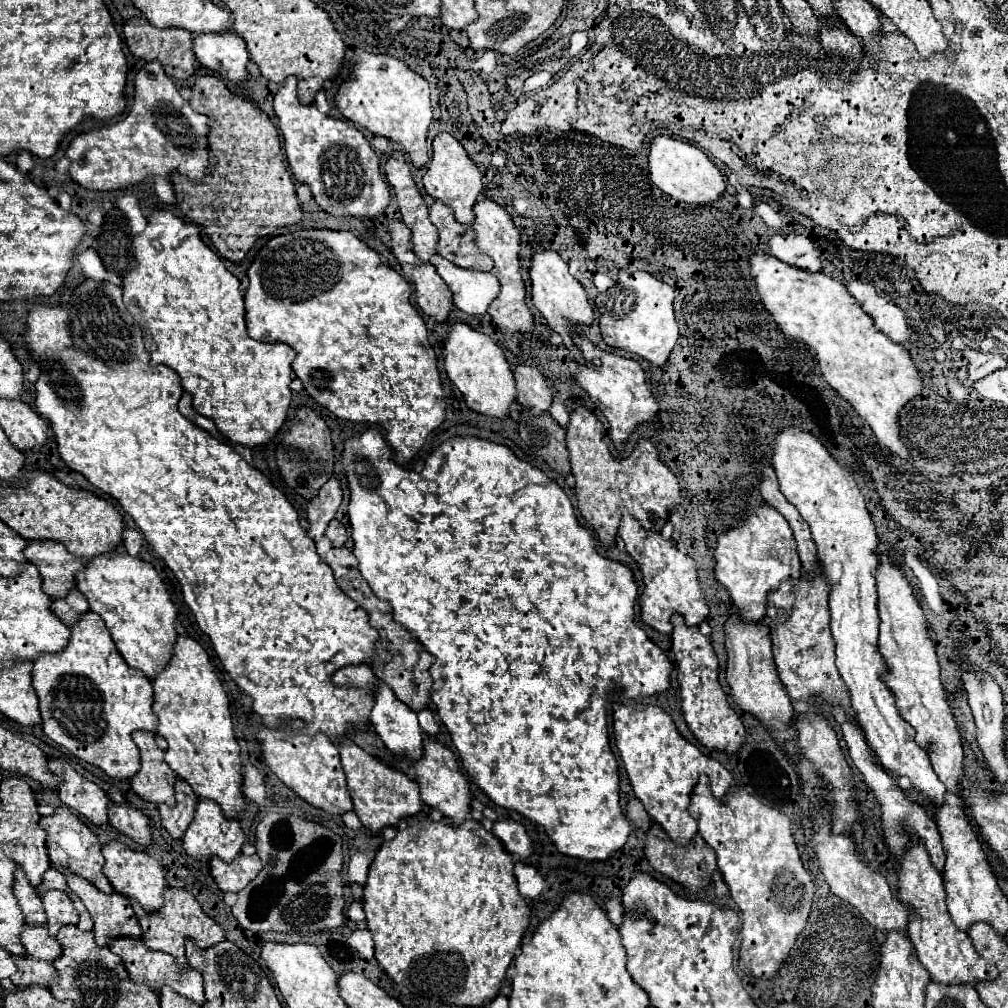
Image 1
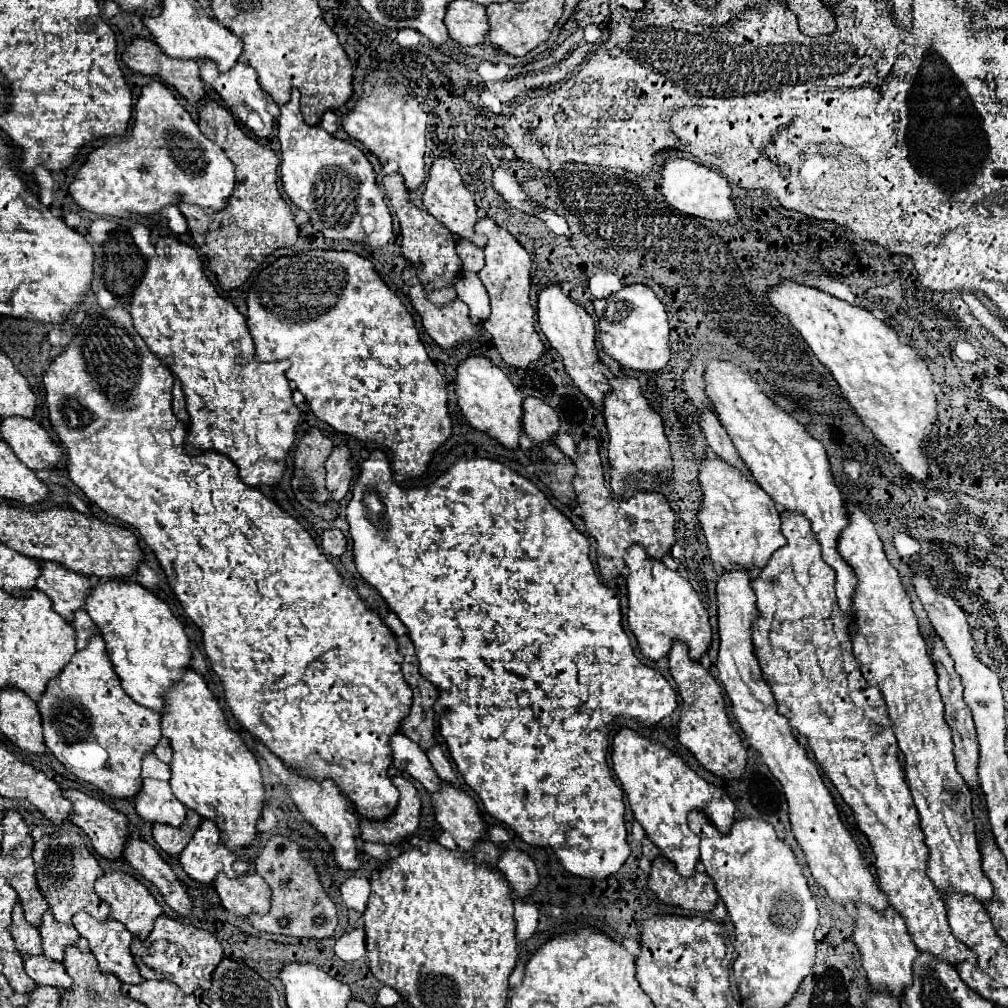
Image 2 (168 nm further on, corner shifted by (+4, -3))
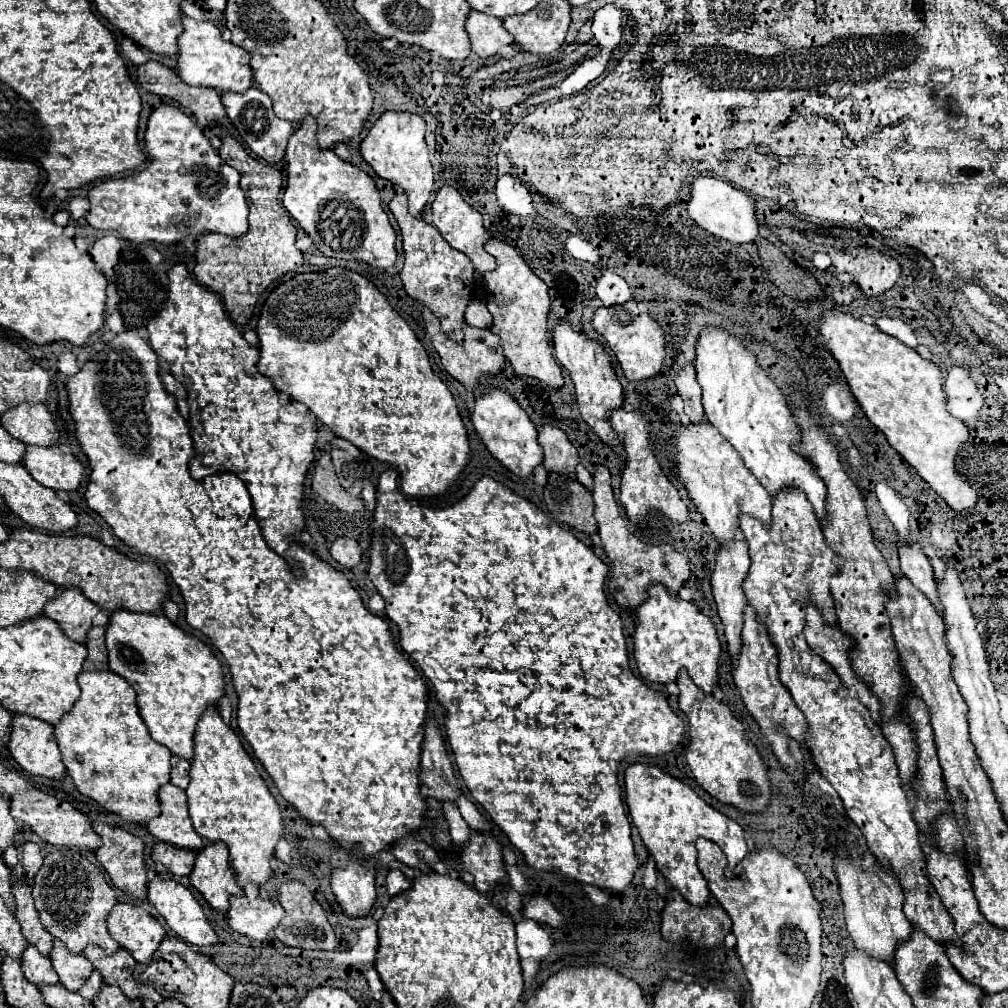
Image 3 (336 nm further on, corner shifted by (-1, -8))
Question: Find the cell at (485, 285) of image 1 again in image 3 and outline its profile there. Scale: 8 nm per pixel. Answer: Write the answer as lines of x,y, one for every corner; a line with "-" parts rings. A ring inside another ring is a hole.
472,299
468,309
466,309
466,323
470,327
478,327
478,329
488,329
492,325
492,315
486,309
486,303

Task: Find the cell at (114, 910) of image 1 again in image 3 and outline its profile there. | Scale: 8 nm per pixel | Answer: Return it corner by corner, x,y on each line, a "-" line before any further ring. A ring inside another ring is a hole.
86,947
82,955
86,955
86,959
92,961
94,969
98,969
102,973
104,983
120,987
128,999
132,999
132,1001
134,999
152,999
156,1003
160,1003
164,999
154,987
140,985
134,981
132,973
134,973
136,961
132,959
132,955
128,951
118,949
116,955
108,957
108,955
104,955
104,951
100,947

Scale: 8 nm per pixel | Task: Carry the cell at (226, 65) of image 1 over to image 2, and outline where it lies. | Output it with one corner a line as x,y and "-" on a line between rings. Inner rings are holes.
209,58
201,60
201,78
207,86
211,86
227,104
227,108
249,128
253,130
255,136
263,138
269,136
273,130
273,116
267,114
267,102
263,98
263,90
259,90
259,82
257,82
257,74
249,64
237,62
237,66
233,66
233,70
221,72
217,70
217,66
213,66
213,62
209,62

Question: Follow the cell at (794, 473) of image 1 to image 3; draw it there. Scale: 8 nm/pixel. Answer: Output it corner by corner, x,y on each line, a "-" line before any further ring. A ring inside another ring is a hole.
706,325
706,327
702,327
702,331
698,335
698,341
696,341
694,369
696,369
696,379
702,387
702,405
704,405
704,413
708,417
708,421
742,455
746,467
756,475
756,479
764,485
764,489
770,495
776,495
780,489
784,489
788,485
798,487
800,491
806,493
806,497
812,503
816,515
822,519
826,515
826,509
824,509
824,499
826,499
824,481
818,479
818,475
814,473
814,469
810,467
810,463
802,455
792,451
790,445
794,445
800,439
798,427
794,423
790,407
786,407
786,399
784,399
782,391
766,375
766,371
758,365
756,355
752,351
748,351
746,345
736,335
732,335
730,331
714,327
714,325

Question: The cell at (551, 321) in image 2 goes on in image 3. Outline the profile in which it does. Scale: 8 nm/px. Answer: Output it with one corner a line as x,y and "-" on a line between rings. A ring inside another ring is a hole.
558,323
552,331
552,339
554,339
554,355
556,361
568,369
570,379
574,383
574,393
576,393
576,403
580,409
582,419
590,425
590,429
598,435
598,439
602,443
606,443
608,447
612,447
612,451
618,455
620,461
626,459
626,451
622,447
622,441
618,441
618,435
610,423
610,413
618,407
622,407
624,403
624,393
622,393
622,385
616,379
616,373
610,365
610,357
604,351
602,345
598,345
596,341
590,341
584,333
576,333
572,329
570,323

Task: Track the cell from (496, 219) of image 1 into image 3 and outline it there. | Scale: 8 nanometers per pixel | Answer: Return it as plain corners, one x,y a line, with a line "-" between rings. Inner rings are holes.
492,237
486,243
486,251
496,259
496,269
486,273
488,289
488,311
494,317
490,331
500,337
506,359
518,375
536,377
548,387
560,389
564,385
560,365
552,355
550,335
548,335
548,313
550,313
550,295
546,283
532,273
524,259
502,239

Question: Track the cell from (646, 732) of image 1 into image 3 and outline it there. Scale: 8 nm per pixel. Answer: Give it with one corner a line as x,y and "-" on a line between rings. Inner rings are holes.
642,763
630,765
624,773
624,785
628,813
632,817
632,823
638,827
644,845
656,861
656,869
668,879
672,889
684,895
688,903
700,907
706,905
710,899
710,891
706,879
696,867
696,839
710,839
724,851
728,859
726,875
730,877
734,867
750,853
748,843
744,839
744,829
736,821
728,819
726,815
704,803
686,783
666,775
658,767

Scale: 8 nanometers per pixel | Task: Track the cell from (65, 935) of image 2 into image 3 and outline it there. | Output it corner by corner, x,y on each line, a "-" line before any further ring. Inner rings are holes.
54,939
54,949
52,949
52,965
60,977
60,983
68,989
78,993
80,987
86,983
86,979
92,973
92,963
82,957
82,955
72,955
66,945
58,939

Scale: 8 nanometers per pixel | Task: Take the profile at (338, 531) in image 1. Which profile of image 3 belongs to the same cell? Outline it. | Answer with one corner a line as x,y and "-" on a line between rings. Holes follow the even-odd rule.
338,537
330,547
330,555
346,569
352,569
362,561
360,545
348,537

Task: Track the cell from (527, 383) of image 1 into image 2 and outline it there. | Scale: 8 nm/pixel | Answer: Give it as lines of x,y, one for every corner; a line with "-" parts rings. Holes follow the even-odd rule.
527,396
523,402
523,432
533,442
545,442
551,440
557,430
559,430
557,412
547,402

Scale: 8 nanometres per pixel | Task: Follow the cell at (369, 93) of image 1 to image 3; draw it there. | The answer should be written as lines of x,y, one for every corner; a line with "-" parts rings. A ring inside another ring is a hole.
388,111
374,123
366,139
360,143
360,153
364,161
374,169
374,173
392,183
394,187
400,187
408,195
408,207
414,217
422,215
426,203
432,197
432,185
434,185
434,171
428,159
424,135
426,135
426,123
420,115

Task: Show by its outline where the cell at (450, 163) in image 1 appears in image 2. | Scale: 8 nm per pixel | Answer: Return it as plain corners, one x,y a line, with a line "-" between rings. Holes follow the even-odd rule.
439,156
435,158
431,170
429,170
429,178
425,184
425,192
423,192
423,206
427,208
427,212
431,212
445,228
449,228
455,236
459,238
467,238
471,242
475,242
477,246
485,246
485,236
477,234
473,230
475,222
477,222
477,206
475,206
475,198
469,192
469,188
463,184
463,178
459,174
459,170
455,168
455,162
447,156

